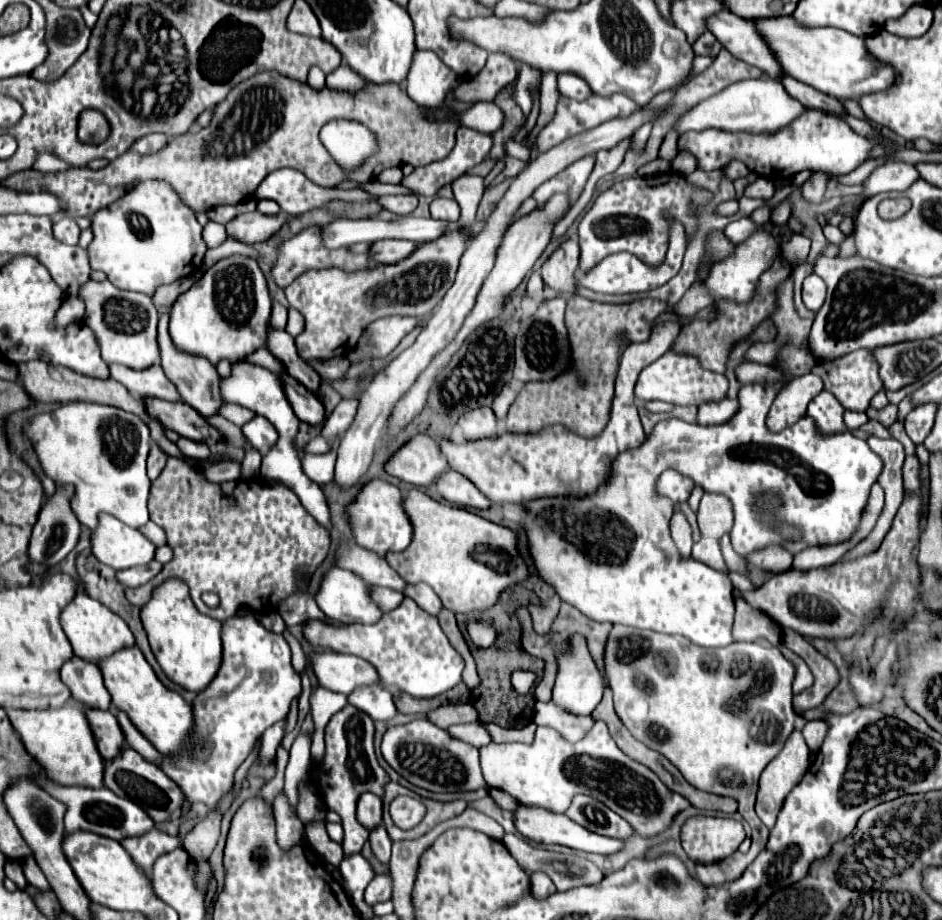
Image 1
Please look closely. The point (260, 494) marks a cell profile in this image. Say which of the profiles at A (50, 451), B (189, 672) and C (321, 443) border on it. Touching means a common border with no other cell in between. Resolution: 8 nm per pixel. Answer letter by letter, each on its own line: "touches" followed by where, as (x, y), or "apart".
A: touches (147, 501)
B: touches (189, 596)
C: apart

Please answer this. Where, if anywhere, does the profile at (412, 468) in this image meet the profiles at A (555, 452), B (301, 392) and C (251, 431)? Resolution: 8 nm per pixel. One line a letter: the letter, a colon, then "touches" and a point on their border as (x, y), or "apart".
A: touches (444, 455)
B: apart
C: apart

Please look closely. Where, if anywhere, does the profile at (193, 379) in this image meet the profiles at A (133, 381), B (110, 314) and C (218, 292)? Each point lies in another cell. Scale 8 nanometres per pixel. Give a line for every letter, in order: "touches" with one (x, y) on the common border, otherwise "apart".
A: touches (170, 380)
B: touches (157, 339)
C: touches (183, 351)

